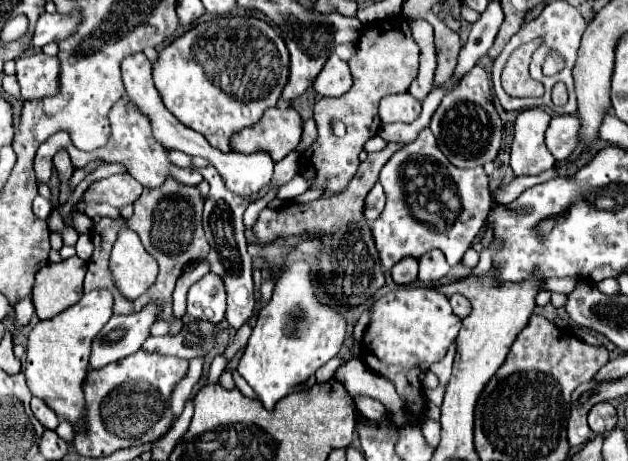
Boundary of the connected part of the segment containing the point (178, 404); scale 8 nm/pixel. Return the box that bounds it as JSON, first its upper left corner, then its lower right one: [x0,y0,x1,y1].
[170,359,204,415]

